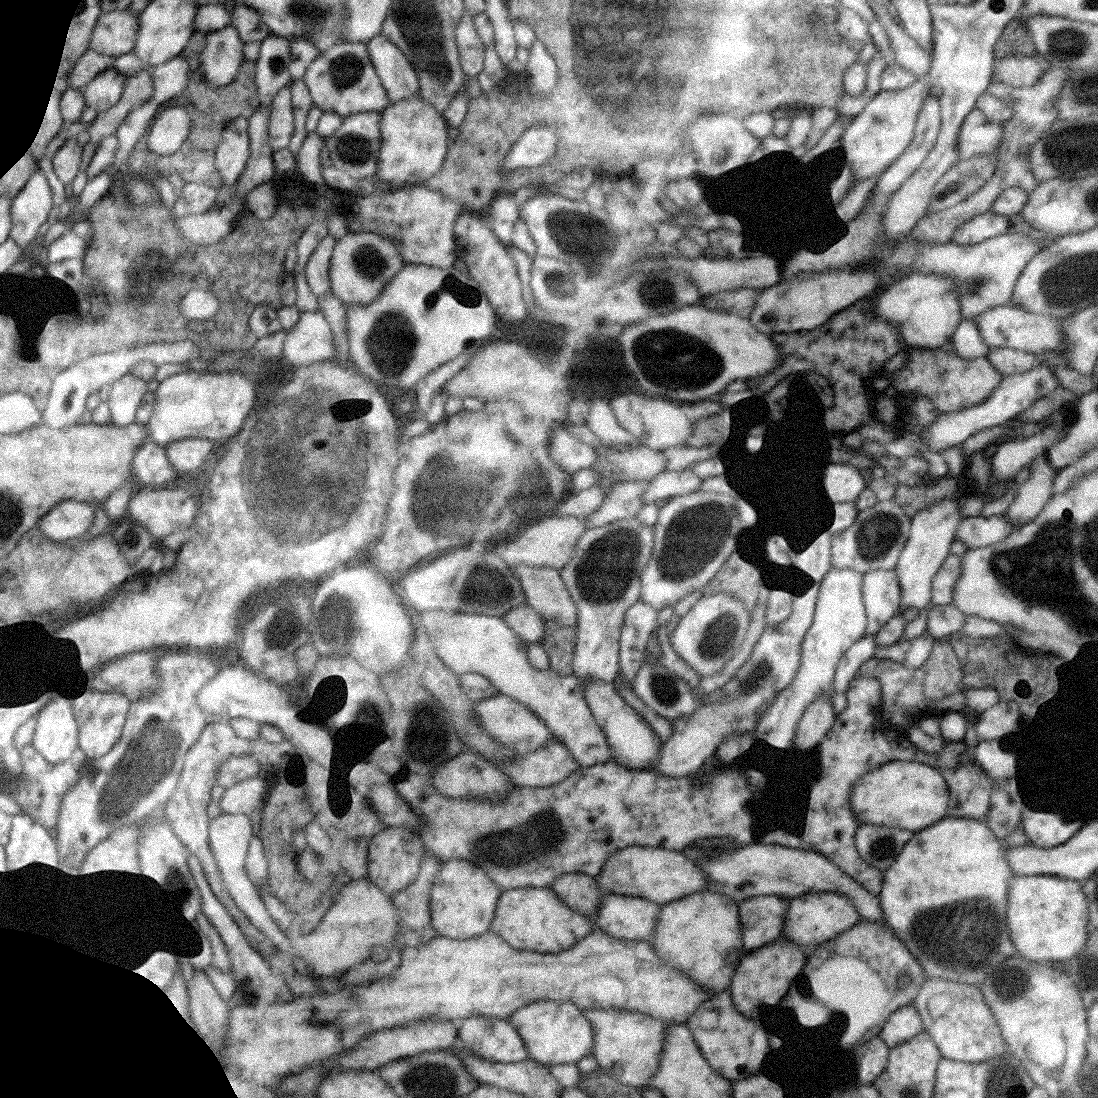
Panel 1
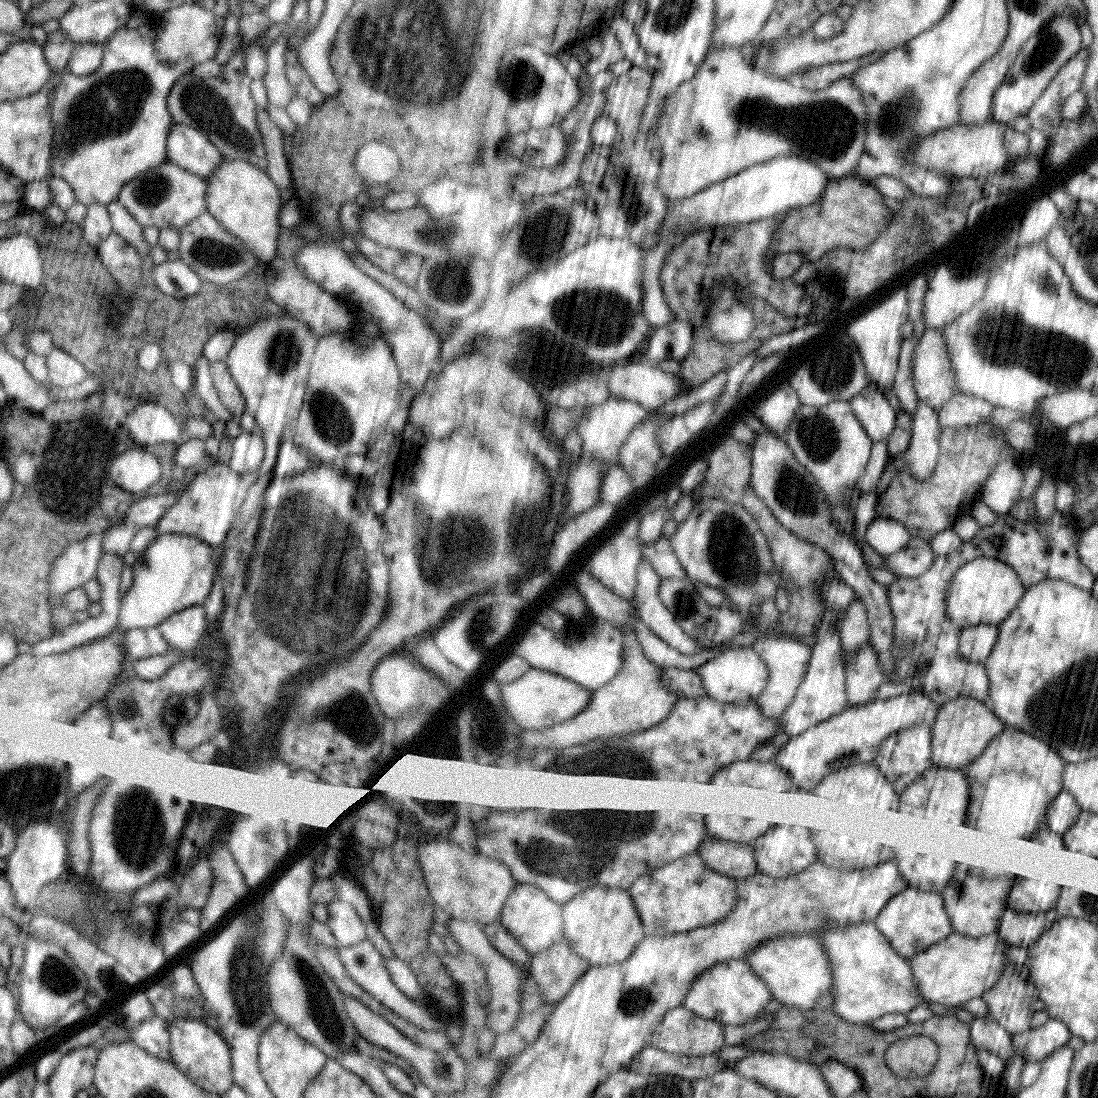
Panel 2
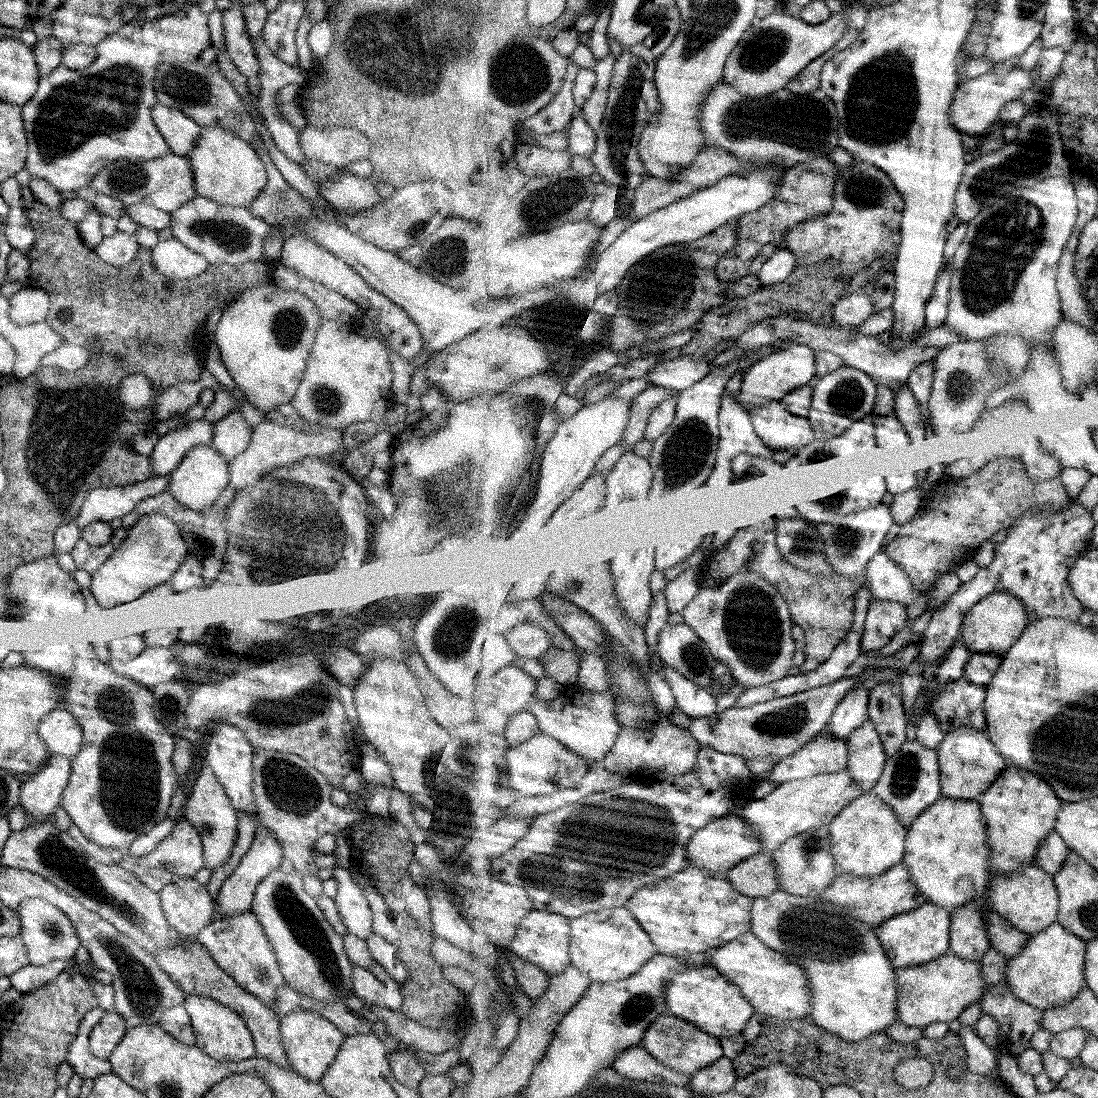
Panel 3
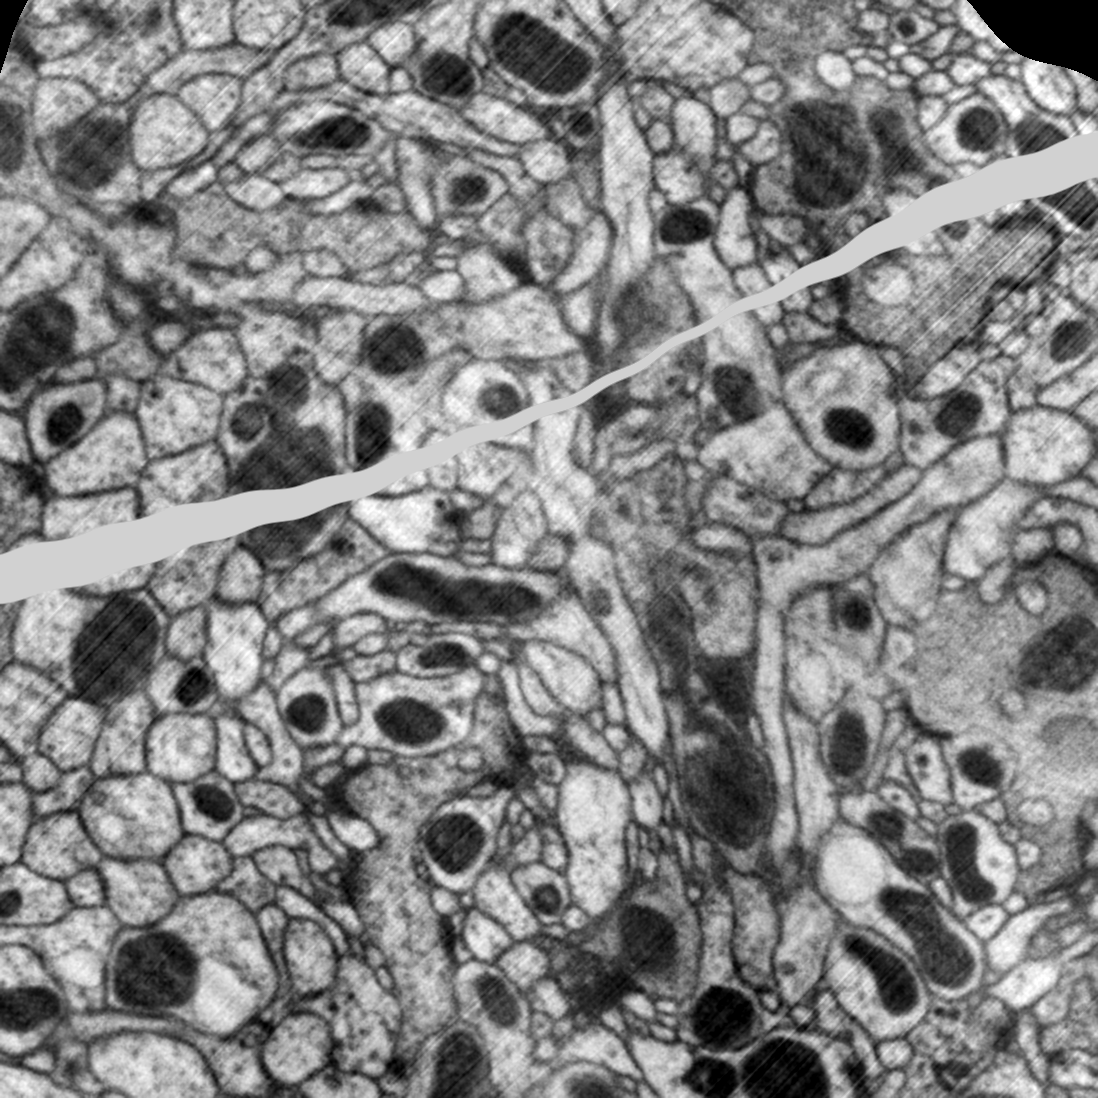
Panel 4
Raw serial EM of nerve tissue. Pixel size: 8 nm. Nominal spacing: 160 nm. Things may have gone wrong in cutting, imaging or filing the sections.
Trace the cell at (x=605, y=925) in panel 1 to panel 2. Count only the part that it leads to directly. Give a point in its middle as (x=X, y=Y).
(x=788, y=848)

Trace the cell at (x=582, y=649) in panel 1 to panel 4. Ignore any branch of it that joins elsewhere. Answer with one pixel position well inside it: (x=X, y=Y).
(x=573, y=682)

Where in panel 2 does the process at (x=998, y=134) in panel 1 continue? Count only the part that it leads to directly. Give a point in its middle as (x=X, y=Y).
(x=743, y=2)

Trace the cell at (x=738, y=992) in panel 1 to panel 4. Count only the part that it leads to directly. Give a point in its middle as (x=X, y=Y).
(x=135, y=817)

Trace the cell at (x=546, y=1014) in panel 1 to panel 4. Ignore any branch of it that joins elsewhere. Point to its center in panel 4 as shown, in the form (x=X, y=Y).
(x=112, y=456)

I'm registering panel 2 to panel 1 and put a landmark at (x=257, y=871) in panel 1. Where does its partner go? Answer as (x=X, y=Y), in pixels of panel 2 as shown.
(x=410, y=984)

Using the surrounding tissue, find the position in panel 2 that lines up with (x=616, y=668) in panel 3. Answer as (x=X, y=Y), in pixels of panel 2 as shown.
(x=600, y=603)

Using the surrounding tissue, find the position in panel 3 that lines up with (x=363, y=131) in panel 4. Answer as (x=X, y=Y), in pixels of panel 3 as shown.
(x=274, y=890)

